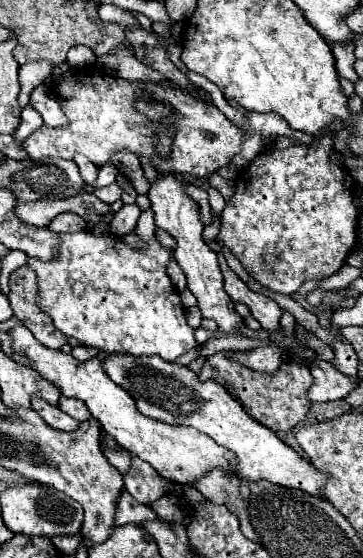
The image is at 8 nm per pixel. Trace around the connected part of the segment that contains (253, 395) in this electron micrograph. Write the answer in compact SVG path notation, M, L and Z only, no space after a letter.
M216 352L206 358L198 380L216 380L220 382L228 394L240 400L240 404L246 408L246 412L258 420L262 426L274 430L274 432L288 432L294 426L302 424L310 416L310 400L306 396L308 388L312 386L314 378L310 374L310 366L304 362L296 362L292 358L284 360L280 368L272 374L256 372L246 366L242 366L238 360L234 360L234 352Z

